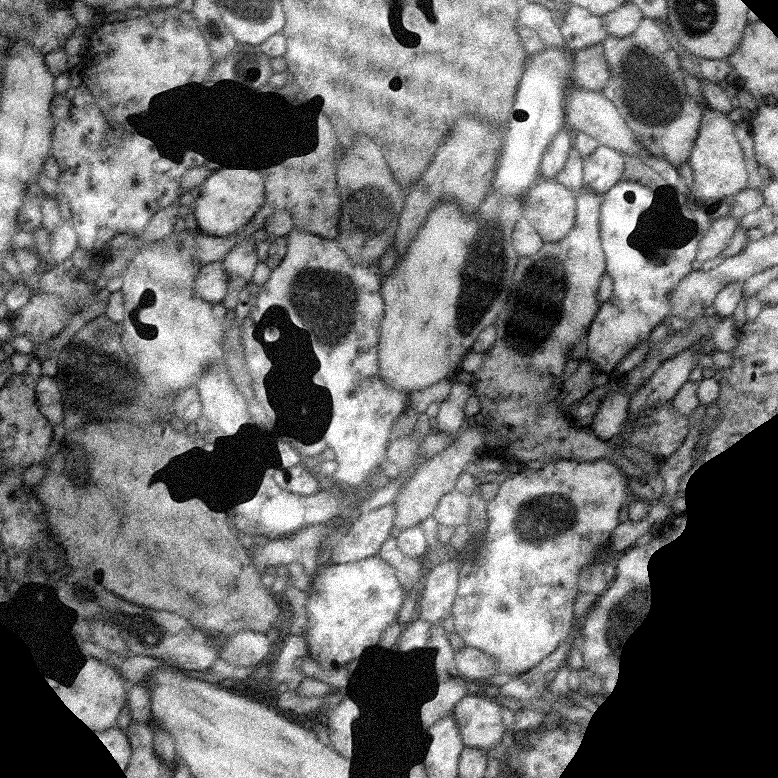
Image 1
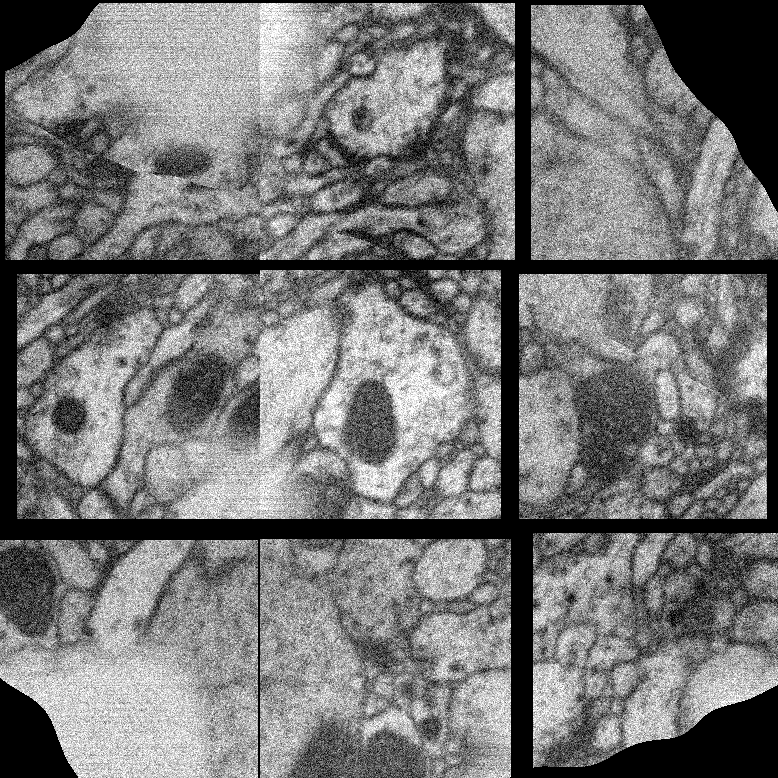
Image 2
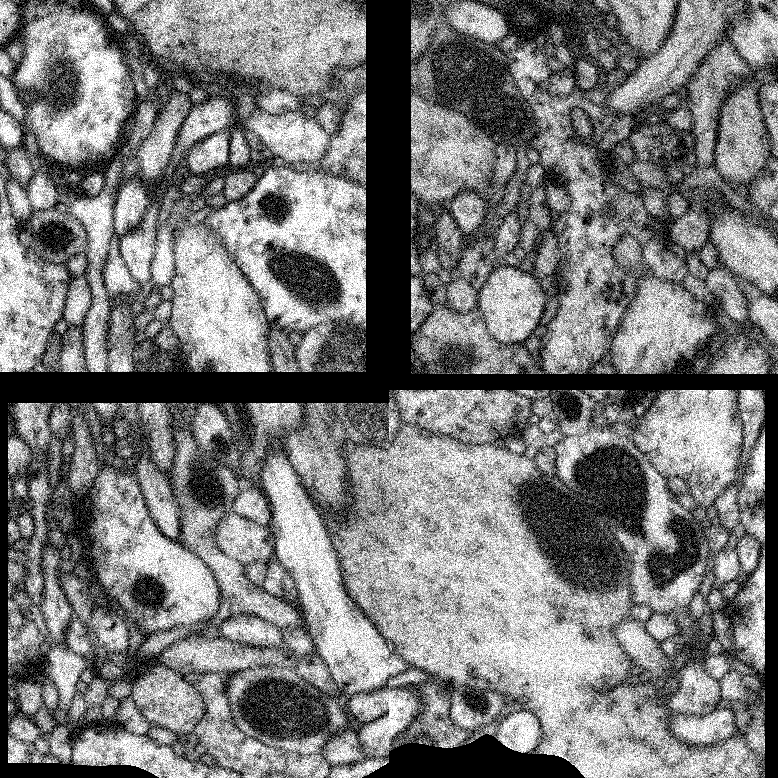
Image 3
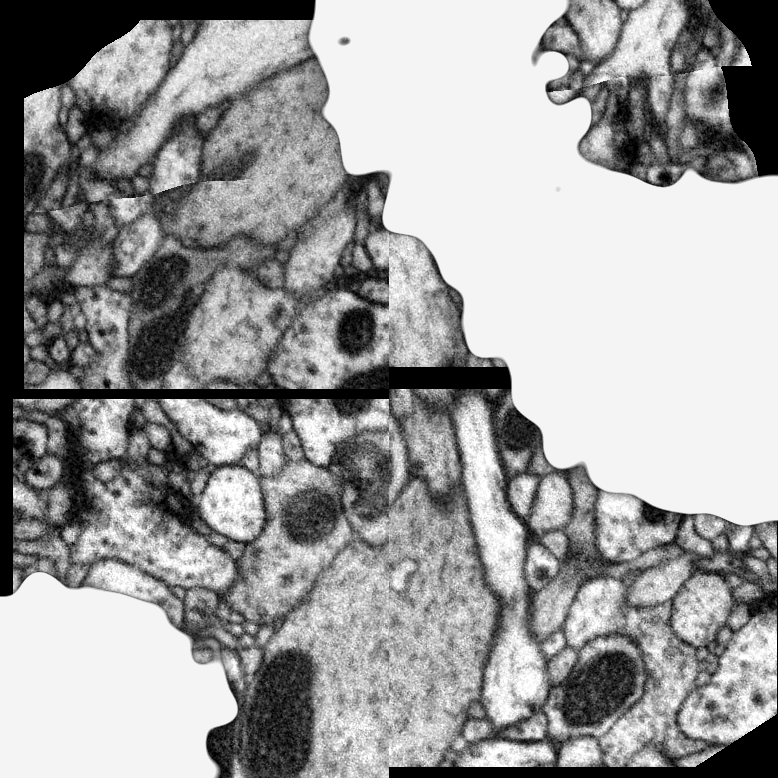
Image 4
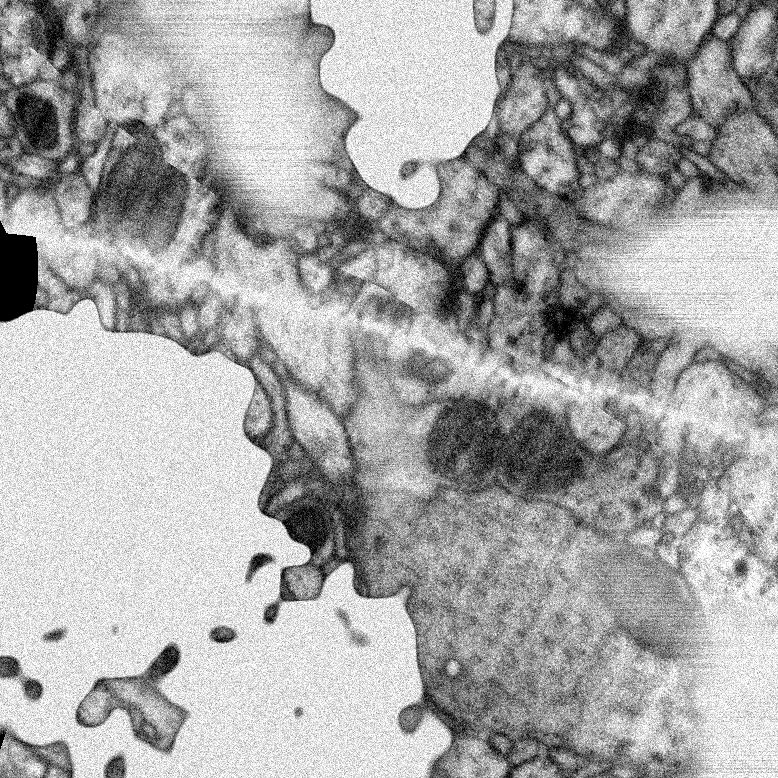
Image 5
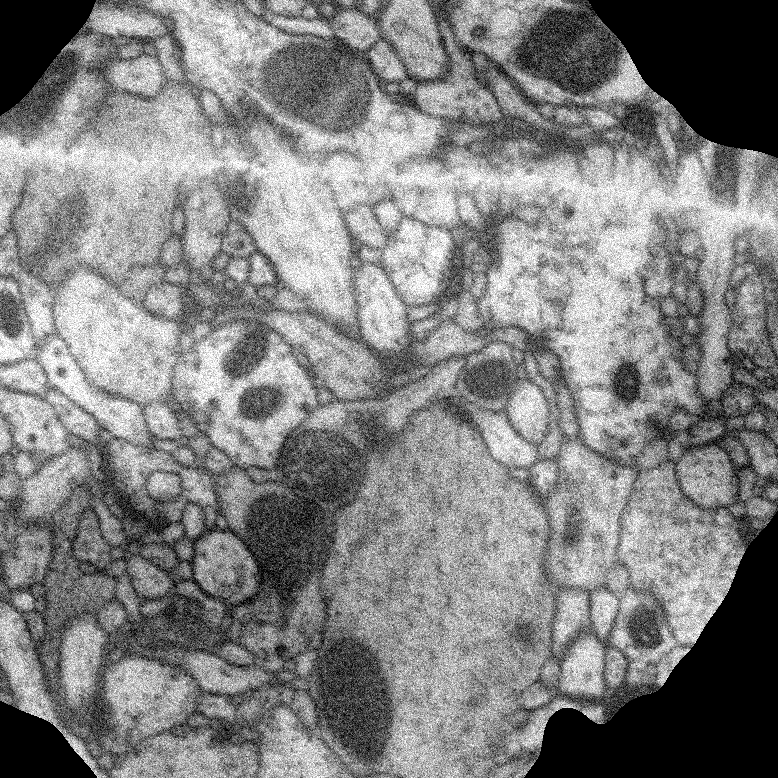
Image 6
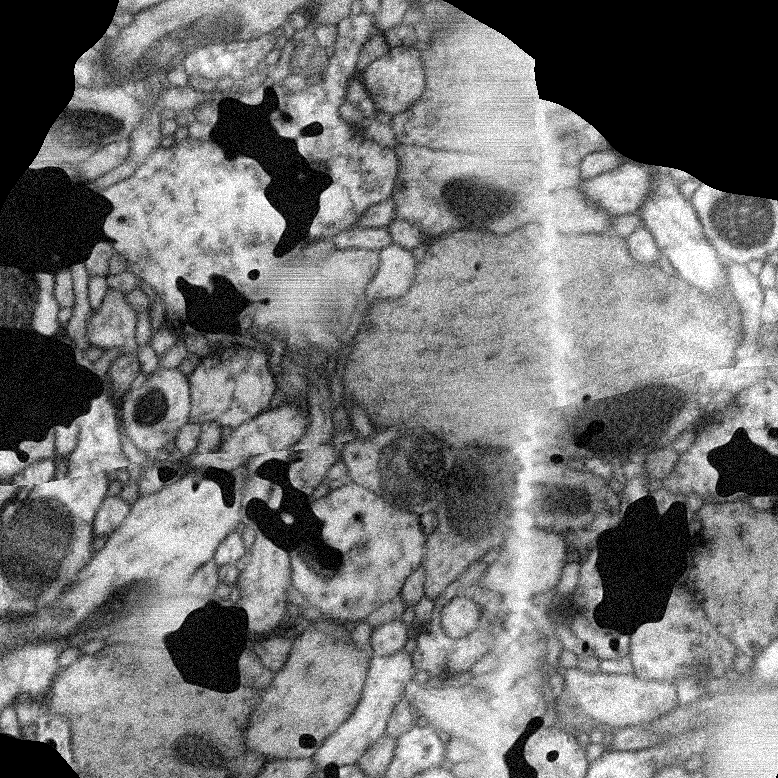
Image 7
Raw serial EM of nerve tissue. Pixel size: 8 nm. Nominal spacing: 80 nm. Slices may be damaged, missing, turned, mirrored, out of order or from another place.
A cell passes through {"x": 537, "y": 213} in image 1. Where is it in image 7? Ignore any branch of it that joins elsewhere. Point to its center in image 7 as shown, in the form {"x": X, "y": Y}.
{"x": 352, "y": 269}

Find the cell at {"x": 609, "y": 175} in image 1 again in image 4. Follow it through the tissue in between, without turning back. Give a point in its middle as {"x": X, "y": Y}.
{"x": 598, "y": 608}

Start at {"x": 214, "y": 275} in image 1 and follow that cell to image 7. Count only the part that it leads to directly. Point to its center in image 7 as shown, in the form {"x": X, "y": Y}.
{"x": 388, "y": 678}

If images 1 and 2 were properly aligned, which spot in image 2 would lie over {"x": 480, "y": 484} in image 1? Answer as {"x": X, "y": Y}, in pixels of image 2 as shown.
{"x": 271, "y": 215}

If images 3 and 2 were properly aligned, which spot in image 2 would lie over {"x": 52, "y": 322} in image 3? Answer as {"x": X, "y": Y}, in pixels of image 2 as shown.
{"x": 224, "y": 217}

